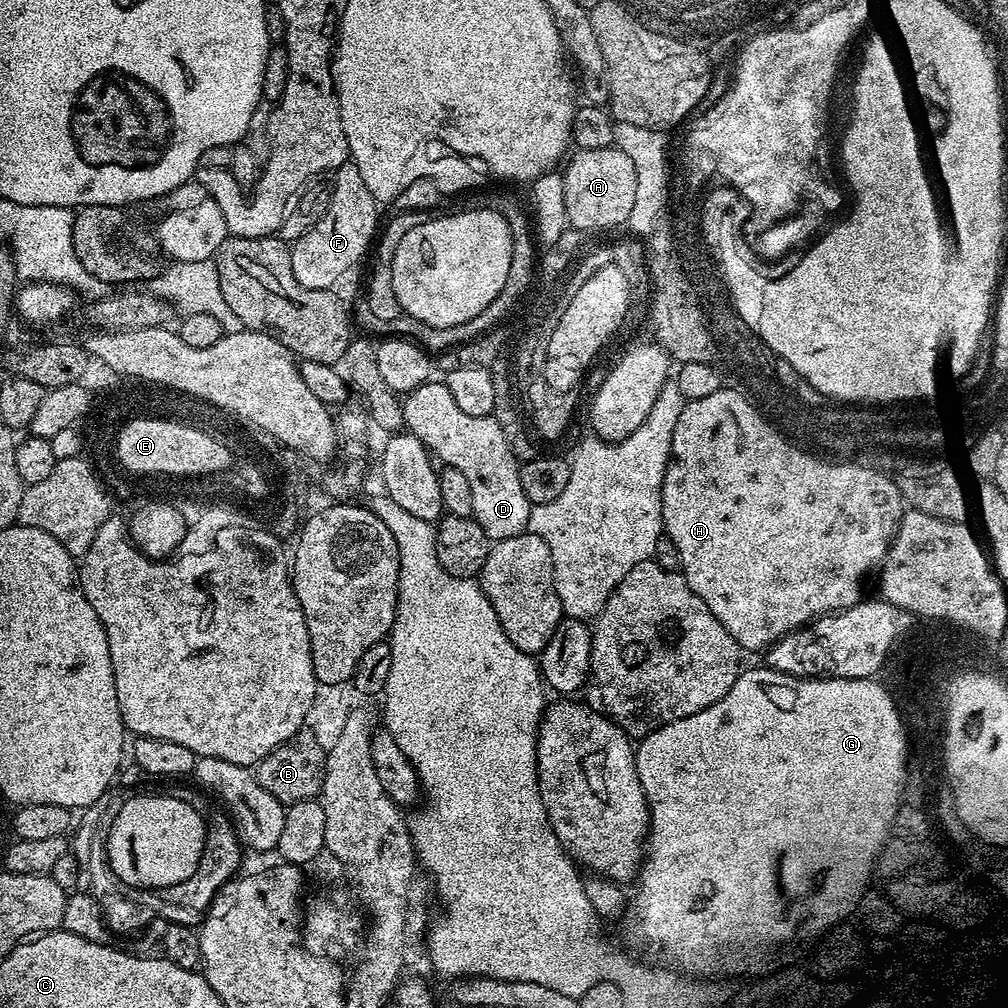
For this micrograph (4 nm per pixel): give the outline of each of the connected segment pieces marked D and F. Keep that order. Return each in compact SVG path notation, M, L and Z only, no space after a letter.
M443 382L434 383L422 384L403 397L404 428L418 437L441 465L459 470L466 477L470 485L470 499L473 502L471 517L478 522L478 526L482 526L489 541L505 540L522 534L528 528L528 519L534 506L522 491L521 461L517 460L510 450L506 434L502 434L502 426L498 426L495 415L474 418L471 414L465 414L454 403L447 386Z
M349 162L337 168L331 173L330 187L332 197L330 206L326 206L326 214L322 214L322 218L318 218L318 222L314 222L314 226L302 234L302 238L290 244L290 266L294 266L294 278L298 278L298 282L310 290L335 289L342 274L359 265L367 252L369 255L378 236L378 202L374 194L366 190L366 182L362 182L358 166Z

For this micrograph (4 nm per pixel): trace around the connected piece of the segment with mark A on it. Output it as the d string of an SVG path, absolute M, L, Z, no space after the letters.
M613 146L606 150L573 151L563 165L562 175L566 214L573 229L585 230L589 225L610 224L616 221L627 225L630 209L637 200L638 182L634 178L634 162L626 158L622 149Z

